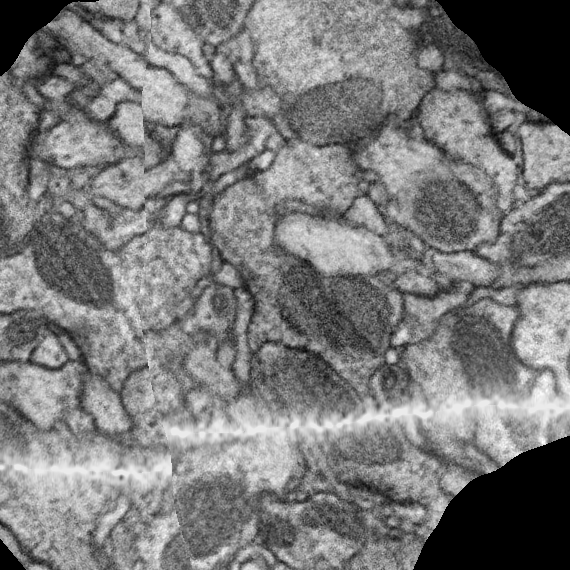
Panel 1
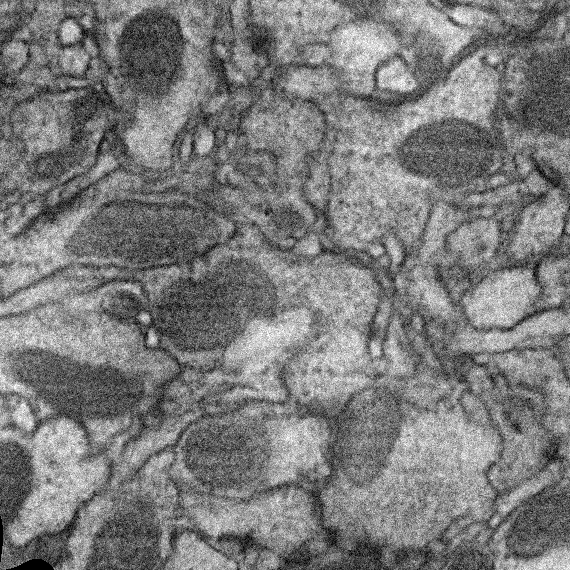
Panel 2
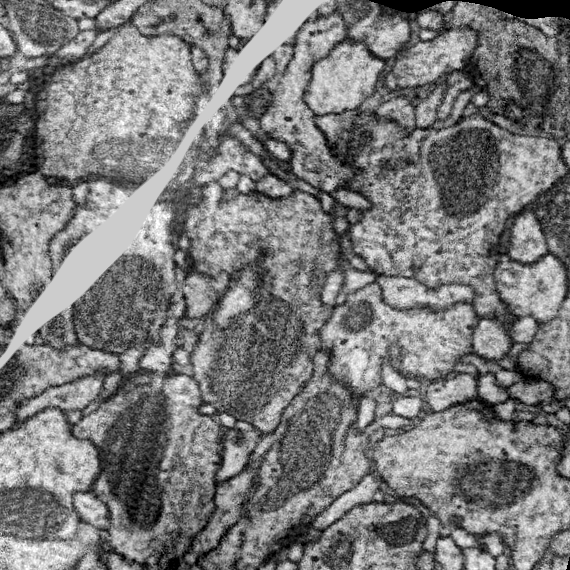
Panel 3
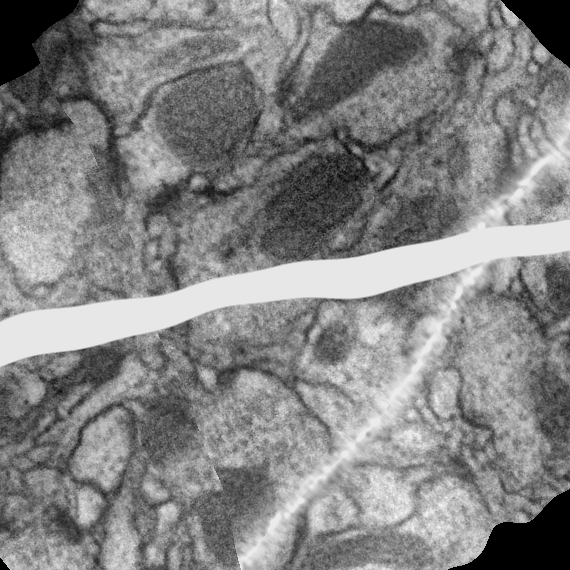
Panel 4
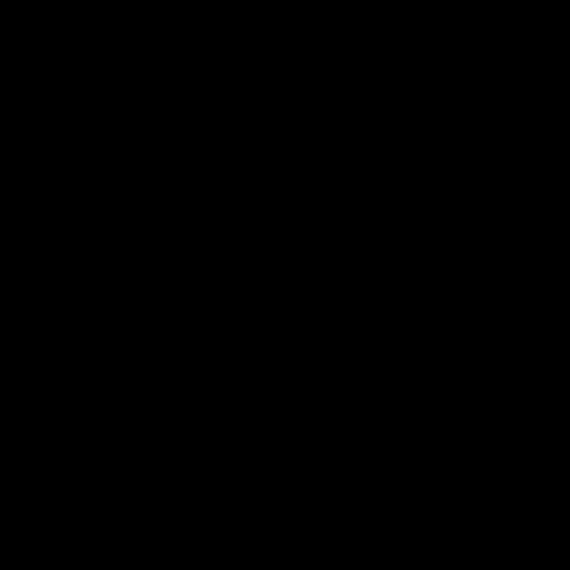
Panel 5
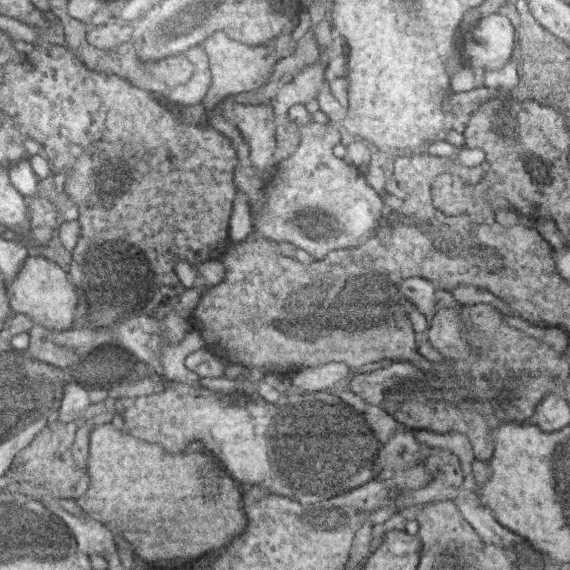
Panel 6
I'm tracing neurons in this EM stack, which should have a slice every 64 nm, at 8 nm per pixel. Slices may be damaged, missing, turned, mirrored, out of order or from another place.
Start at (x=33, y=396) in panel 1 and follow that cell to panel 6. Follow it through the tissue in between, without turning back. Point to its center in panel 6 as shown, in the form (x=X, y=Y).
(x=235, y=69)

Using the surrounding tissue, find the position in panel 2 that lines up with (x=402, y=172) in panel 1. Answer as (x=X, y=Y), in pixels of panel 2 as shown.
(x=278, y=444)

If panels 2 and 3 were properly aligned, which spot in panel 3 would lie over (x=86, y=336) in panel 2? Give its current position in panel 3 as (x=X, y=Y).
(x=190, y=470)

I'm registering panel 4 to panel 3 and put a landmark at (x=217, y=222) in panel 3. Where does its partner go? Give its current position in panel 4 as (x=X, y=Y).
(x=184, y=228)

